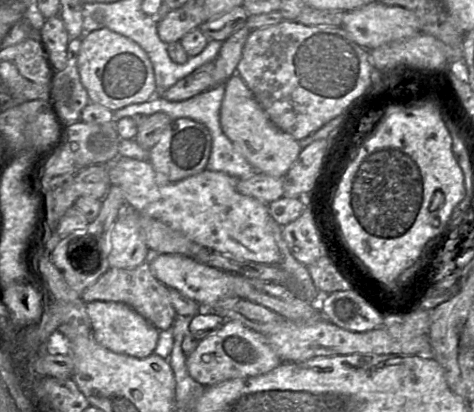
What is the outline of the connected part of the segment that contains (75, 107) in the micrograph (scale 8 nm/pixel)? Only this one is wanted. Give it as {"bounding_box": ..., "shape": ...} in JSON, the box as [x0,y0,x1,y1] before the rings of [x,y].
{"bounding_box":[53,38,91,125],"shape":[[[70,38],[66,66],[55,73],[53,82],[57,110],[68,125],[81,120],[82,110],[91,102],[78,71],[80,47],[81,38]]]}

